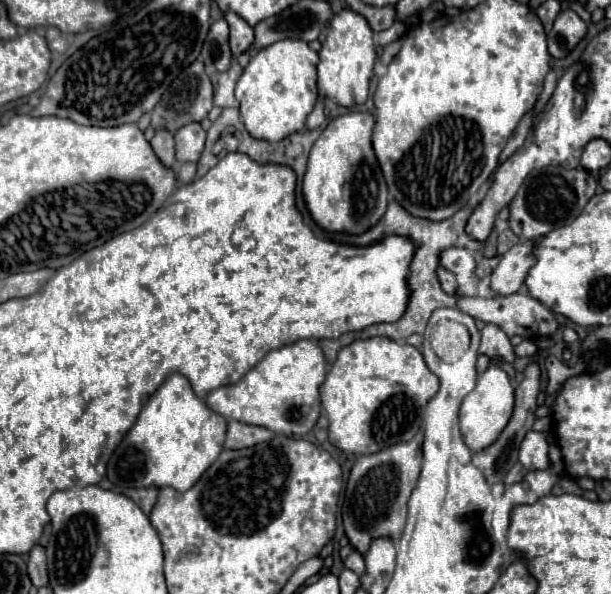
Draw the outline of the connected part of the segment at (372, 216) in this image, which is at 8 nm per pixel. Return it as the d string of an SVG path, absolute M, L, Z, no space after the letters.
M370 113L340 115L328 123L310 151L302 195L314 223L328 233L360 235L372 229L388 209L386 181L370 143L372 129L374 117Z

